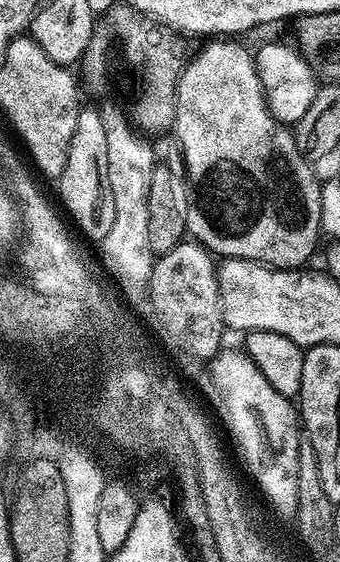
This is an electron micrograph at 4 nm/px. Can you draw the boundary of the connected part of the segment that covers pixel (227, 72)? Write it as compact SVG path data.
M214 38L206 44L198 53L195 54L191 60L183 67L178 82L176 85L176 95L174 98L174 126L172 129L173 135L178 135L178 144L182 147L182 160L186 163L186 172L184 171L185 179L188 181L186 184L186 231L197 243L201 244L207 252L213 254L218 258L229 258L231 260L255 260L257 264L267 264L270 268L302 268L310 260L310 255L318 248L318 236L322 232L322 184L320 180L314 177L314 172L311 161L307 157L303 156L301 150L296 146L294 141L294 133L287 125L280 123L266 106L266 97L262 94L262 86L258 83L258 69L254 67L254 56L252 52L249 52L242 44L237 44L239 41L234 38Z

